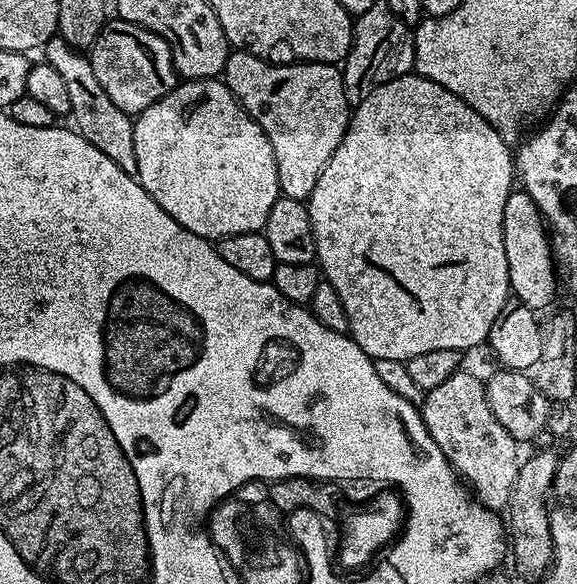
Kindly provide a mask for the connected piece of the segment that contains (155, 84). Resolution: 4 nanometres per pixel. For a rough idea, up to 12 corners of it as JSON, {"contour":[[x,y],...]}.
{"contour":[[121,19],[90,46],[108,99],[131,115],[180,81],[168,43]]}

